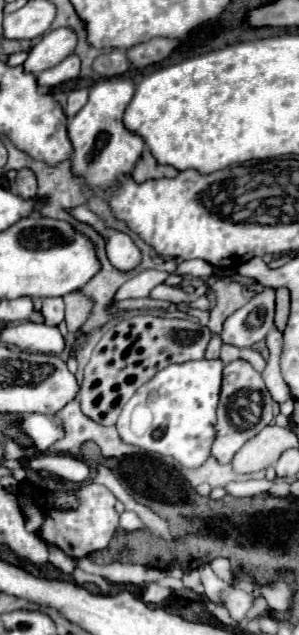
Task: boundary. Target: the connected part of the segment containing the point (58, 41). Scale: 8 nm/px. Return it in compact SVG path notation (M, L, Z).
M66 28L52 30L40 38L40 42L28 52L24 70L30 74L40 74L48 68L54 68L64 58L72 54L76 46L76 34Z

